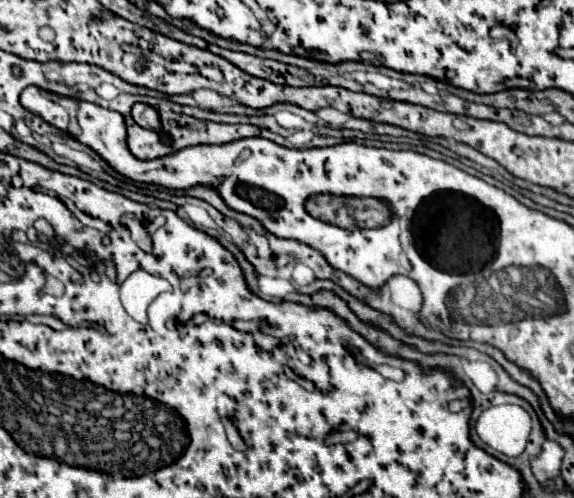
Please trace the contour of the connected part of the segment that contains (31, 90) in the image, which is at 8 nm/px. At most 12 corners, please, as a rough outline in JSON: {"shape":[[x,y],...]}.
{"shape":[[28,86],[20,94],[22,108],[56,126],[56,104],[50,92]]}

